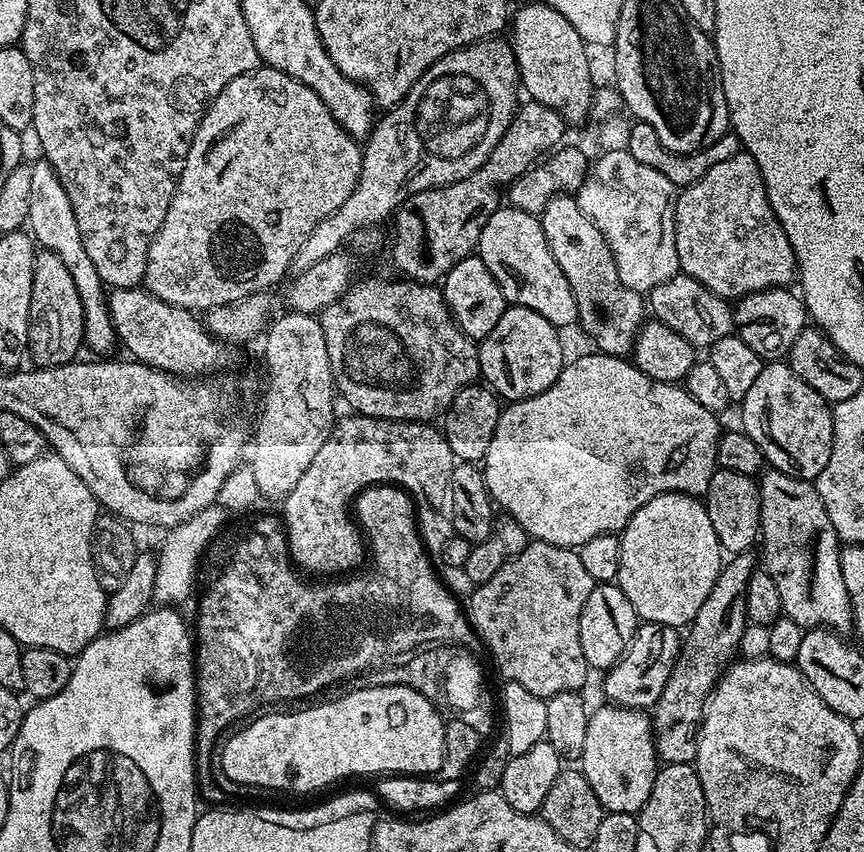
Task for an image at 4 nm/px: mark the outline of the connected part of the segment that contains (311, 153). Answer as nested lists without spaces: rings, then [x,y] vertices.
[[[261,66],[234,77],[212,99],[212,103],[204,111],[202,122],[194,134],[192,145],[186,154],[186,162],[176,178],[176,189],[172,195],[170,206],[166,210],[166,218],[160,229],[156,231],[156,235],[150,240],[148,261],[144,263],[143,287],[162,302],[173,304],[176,307],[184,307],[187,311],[195,314],[206,314],[212,308],[226,306],[230,302],[238,302],[255,292],[275,289],[275,284],[284,275],[286,275],[285,277],[289,275],[298,250],[302,250],[302,242],[306,242],[306,238],[310,238],[314,226],[318,226],[318,222],[322,222],[322,218],[334,214],[334,210],[338,210],[338,206],[342,206],[342,202],[346,202],[346,198],[350,198],[360,177],[361,155],[362,148],[357,137],[351,136],[332,117],[330,110],[326,110],[326,102],[322,102],[322,98],[318,98],[318,94],[314,90],[310,90],[310,86],[290,78],[290,74],[267,66]]]

